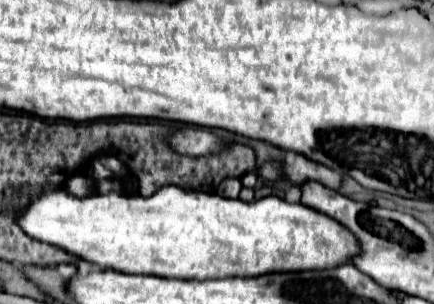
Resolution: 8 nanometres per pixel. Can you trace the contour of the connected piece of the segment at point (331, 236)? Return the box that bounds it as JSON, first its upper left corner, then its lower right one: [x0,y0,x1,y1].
[18,185,360,279]

